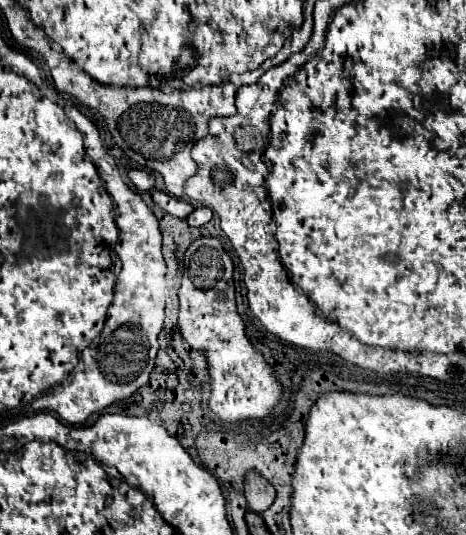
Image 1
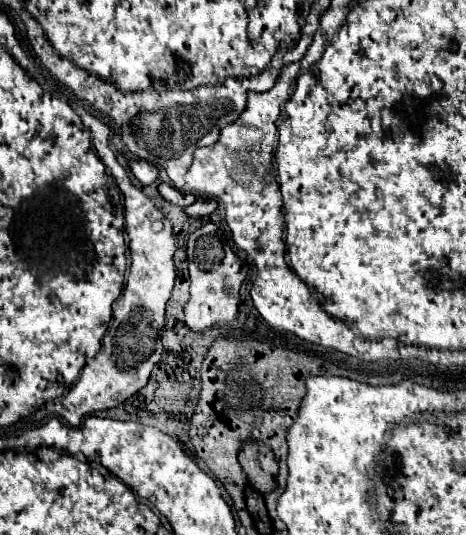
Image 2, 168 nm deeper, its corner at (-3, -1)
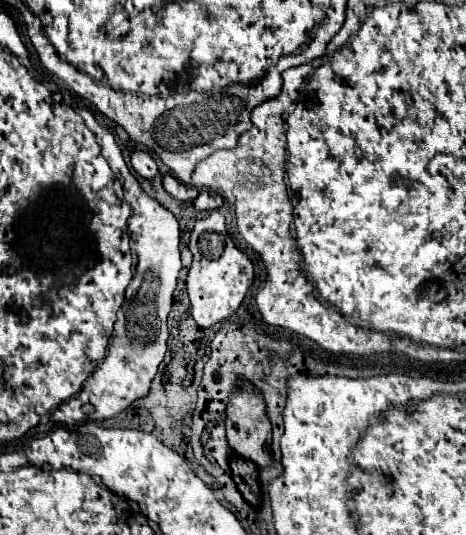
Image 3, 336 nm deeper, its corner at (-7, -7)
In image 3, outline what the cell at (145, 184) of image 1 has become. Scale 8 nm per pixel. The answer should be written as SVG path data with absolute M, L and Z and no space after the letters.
M134 151L132 157L130 157L130 163L136 169L136 173L142 175L144 179L152 179L152 177L158 175L156 161L146 151Z

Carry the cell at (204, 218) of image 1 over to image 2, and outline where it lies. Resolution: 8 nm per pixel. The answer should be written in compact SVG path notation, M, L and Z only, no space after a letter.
M198 199L194 205L190 205L186 209L186 213L190 217L208 217L210 213L214 213L216 209L216 201L214 199Z

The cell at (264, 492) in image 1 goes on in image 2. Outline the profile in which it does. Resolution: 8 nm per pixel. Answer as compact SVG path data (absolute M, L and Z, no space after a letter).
M262 443L244 445L244 453L240 453L240 465L248 477L248 483L260 493L272 493L276 489L278 465L274 461L272 451Z

